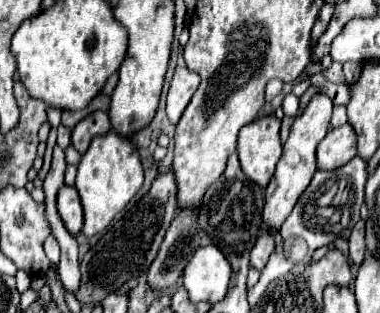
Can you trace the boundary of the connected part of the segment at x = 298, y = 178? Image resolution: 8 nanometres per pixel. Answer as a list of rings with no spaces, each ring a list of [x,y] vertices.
[[[319,93],[311,99],[307,109],[303,111],[301,117],[295,119],[289,139],[283,145],[283,155],[277,163],[275,175],[271,177],[267,189],[265,189],[265,209],[263,209],[263,225],[271,231],[279,231],[287,215],[293,211],[299,195],[307,189],[307,185],[313,179],[313,173],[317,171],[317,159],[315,159],[315,147],[317,143],[327,135],[329,131],[329,121],[333,113],[333,99]]]

